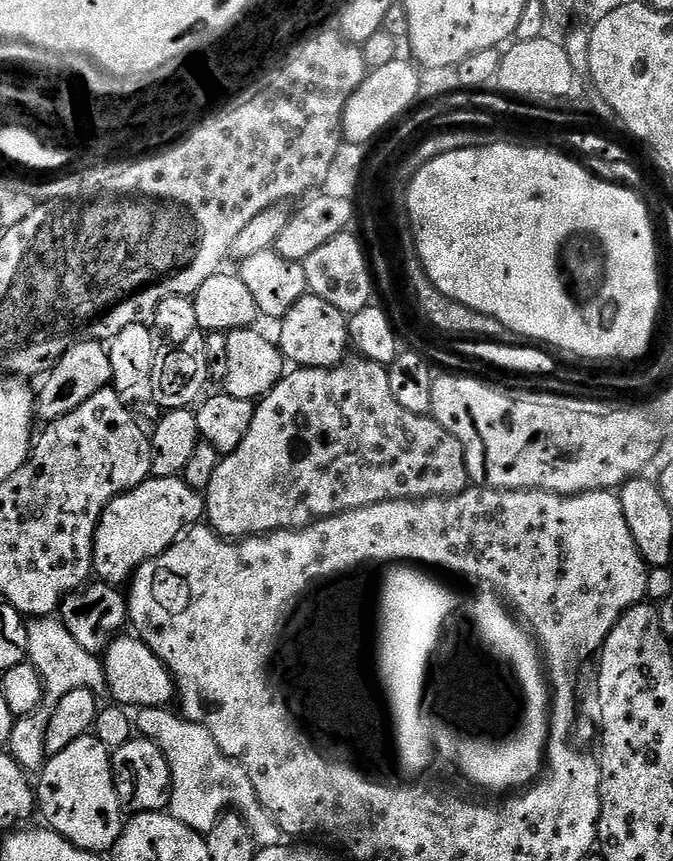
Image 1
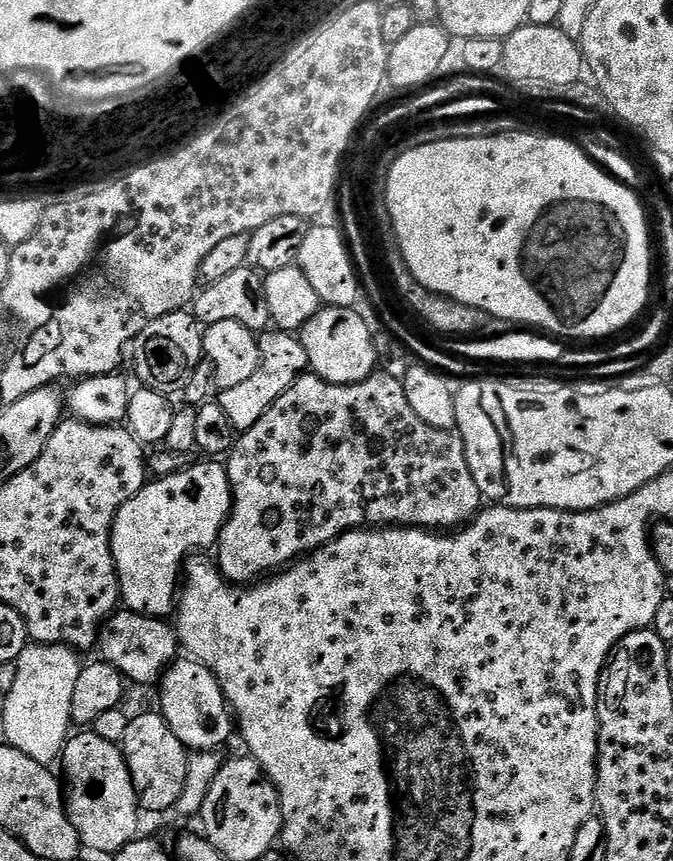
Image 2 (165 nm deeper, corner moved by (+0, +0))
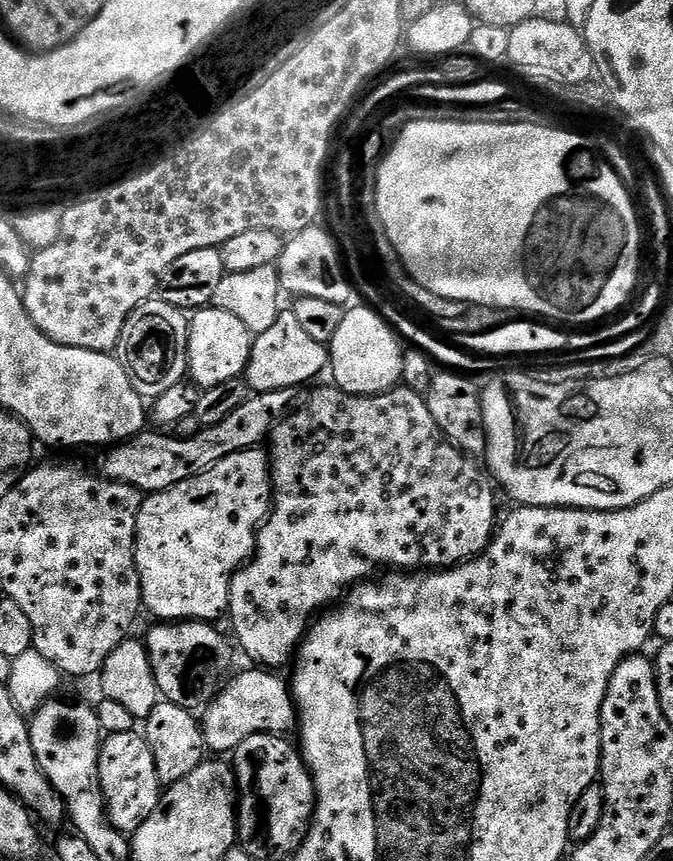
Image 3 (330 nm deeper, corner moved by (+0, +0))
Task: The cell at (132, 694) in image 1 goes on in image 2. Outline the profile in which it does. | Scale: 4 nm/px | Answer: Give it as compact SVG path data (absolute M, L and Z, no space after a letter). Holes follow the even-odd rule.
M173 660L159 681L159 688L159 711L166 718L170 730L174 730L178 742L185 744L193 753L223 749L223 744L234 736L234 717L228 700L222 694L222 686L218 686L214 674L199 660Z

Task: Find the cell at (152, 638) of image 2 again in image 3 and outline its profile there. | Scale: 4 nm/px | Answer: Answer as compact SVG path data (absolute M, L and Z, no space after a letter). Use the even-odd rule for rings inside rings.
M199 620L156 622L153 625L146 647L157 693L189 710L200 710L211 704L228 668L228 644L223 634L211 623Z

